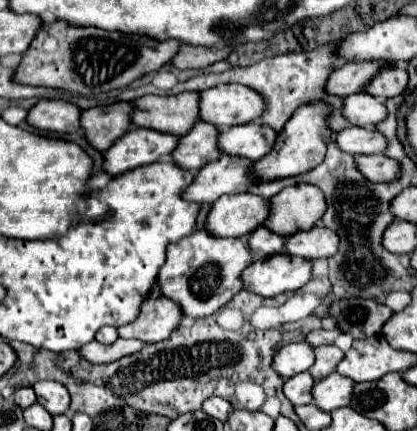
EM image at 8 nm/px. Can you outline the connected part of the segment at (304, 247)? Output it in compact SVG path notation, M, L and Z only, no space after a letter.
M314 226L312 230L296 232L286 240L286 254L302 258L330 258L338 252L338 234L326 226Z

